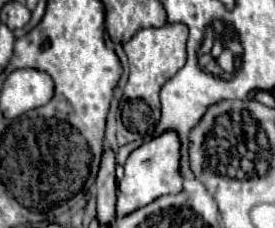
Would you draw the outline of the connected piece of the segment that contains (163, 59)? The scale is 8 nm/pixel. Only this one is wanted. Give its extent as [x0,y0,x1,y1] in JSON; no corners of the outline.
[123,23,187,113]

